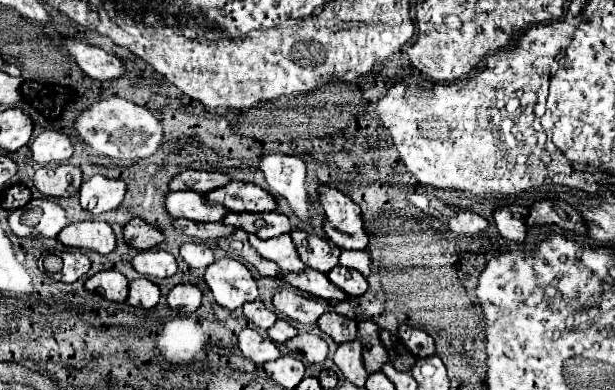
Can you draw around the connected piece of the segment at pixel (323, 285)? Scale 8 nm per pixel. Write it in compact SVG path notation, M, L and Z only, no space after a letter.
M309 267L305 271L301 271L299 275L291 275L289 271L281 271L279 277L283 277L287 283L291 283L293 287L305 291L305 293L311 293L315 297L321 297L321 299L335 299L335 301L347 301L351 297L347 297L345 291L341 291L339 287L335 287L325 273L319 273L319 271L311 271Z

